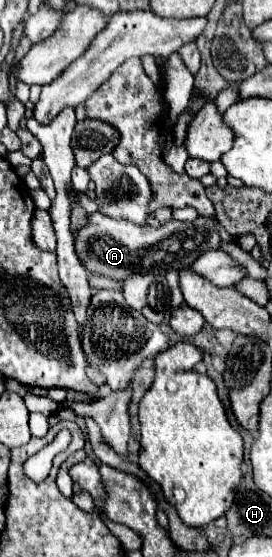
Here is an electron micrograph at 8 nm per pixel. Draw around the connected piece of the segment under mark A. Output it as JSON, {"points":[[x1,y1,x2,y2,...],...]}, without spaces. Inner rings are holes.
{"points":[[93,213,75,235,75,249,83,267,93,275,109,277,115,281,125,281,127,277,131,277,131,273,165,275,169,269,185,269,205,251,219,249,219,243,221,237,215,229,213,219,209,217,197,217,191,223,169,221,155,229,151,225,139,227,131,221]]}

